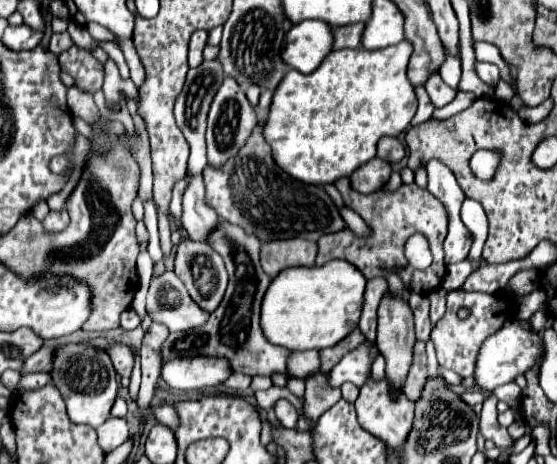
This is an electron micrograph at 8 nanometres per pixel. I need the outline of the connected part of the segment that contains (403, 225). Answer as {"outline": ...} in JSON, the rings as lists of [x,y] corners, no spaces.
{"outline":[[[340,178],[338,182],[334,182],[334,186],[340,190],[340,194],[344,198],[344,204],[350,206],[354,212],[358,212],[362,216],[362,220],[370,228],[370,234],[360,238],[350,228],[344,228],[338,234],[324,234],[318,240],[316,264],[322,266],[322,264],[326,264],[330,260],[340,258],[340,260],[346,260],[346,262],[354,264],[370,280],[372,276],[382,274],[380,272],[382,268],[404,266],[406,264],[406,256],[404,256],[406,238],[410,238],[412,234],[420,232],[430,242],[430,252],[434,256],[434,262],[426,270],[414,270],[412,290],[418,292],[418,294],[432,292],[434,290],[434,276],[446,272],[442,242],[446,238],[446,226],[448,226],[446,218],[448,216],[446,216],[444,206],[440,204],[440,200],[434,194],[430,194],[428,190],[422,190],[418,186],[400,186],[394,192],[378,190],[378,192],[372,192],[372,194],[358,194],[356,190],[352,190],[350,178]]]}

